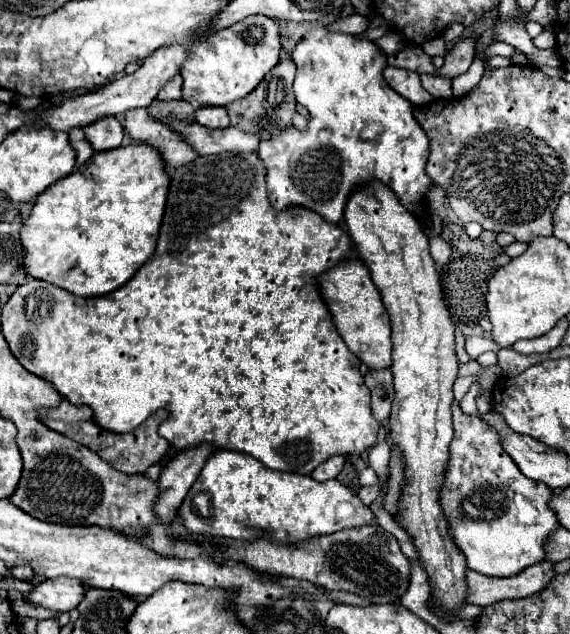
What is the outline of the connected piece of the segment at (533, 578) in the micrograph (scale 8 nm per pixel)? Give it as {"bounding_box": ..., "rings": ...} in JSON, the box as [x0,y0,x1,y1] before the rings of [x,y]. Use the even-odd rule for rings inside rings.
{"bounding_box":[466,561,554,605],"rings":[[[540,561],[512,577],[488,577],[476,571],[466,571],[466,603],[492,605],[504,599],[528,597],[542,591],[554,577],[554,563]]]}

